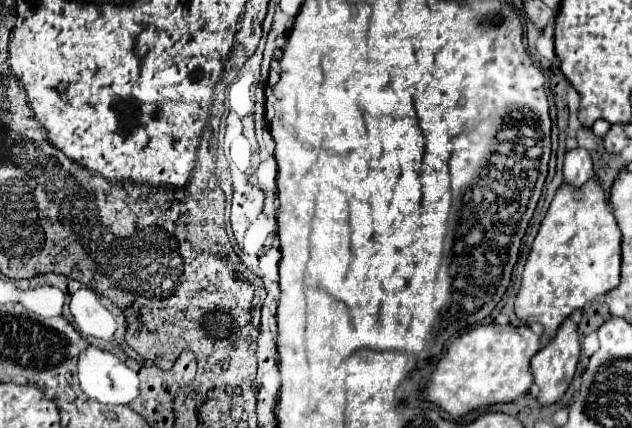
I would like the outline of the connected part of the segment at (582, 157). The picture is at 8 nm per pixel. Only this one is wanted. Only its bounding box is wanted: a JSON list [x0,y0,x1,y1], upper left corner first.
[564,148,594,186]

